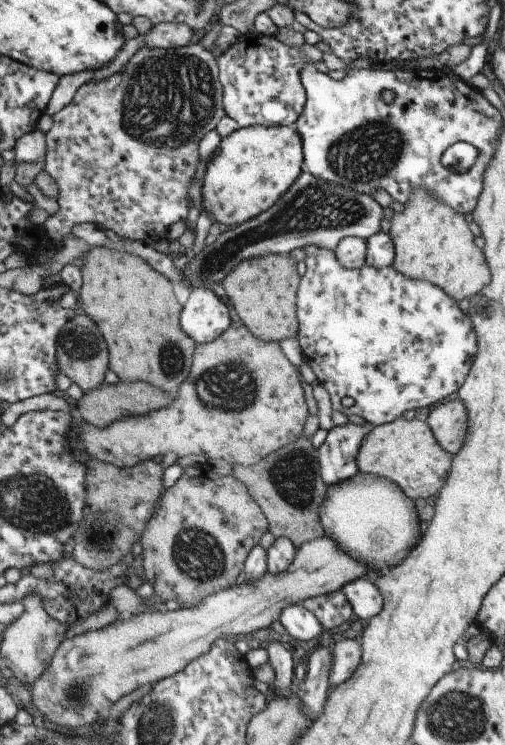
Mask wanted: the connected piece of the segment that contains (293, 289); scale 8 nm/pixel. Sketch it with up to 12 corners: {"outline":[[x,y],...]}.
{"outline":[[272,253],[223,280],[250,332],[297,336],[298,262]]}

